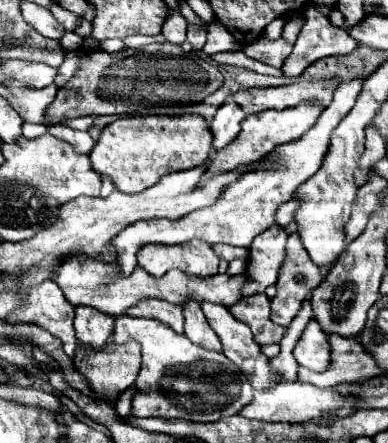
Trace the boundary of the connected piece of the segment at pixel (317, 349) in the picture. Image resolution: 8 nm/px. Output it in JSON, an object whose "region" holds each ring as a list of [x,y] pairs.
{"region":[[[312,320],[302,338],[298,340],[296,348],[294,348],[294,356],[298,360],[300,366],[308,368],[308,370],[326,370],[328,362],[330,362],[330,342],[328,336],[324,334],[324,330],[320,330],[320,324],[316,320]]]}

